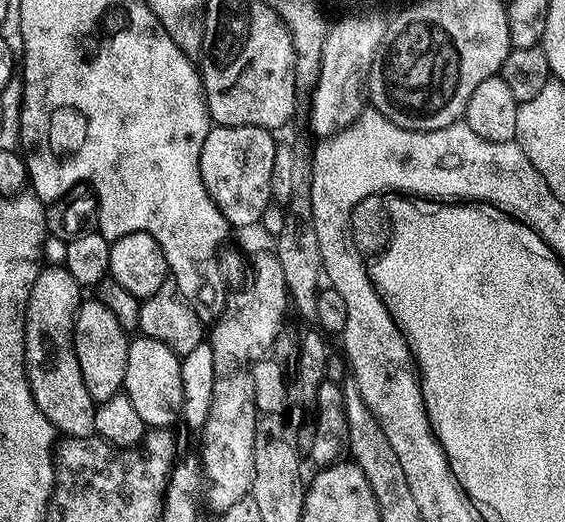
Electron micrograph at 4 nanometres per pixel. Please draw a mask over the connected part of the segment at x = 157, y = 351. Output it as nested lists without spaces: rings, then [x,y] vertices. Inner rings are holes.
[[[135,336],[128,347],[128,363],[124,367],[122,387],[148,427],[164,429],[173,426],[173,421],[177,422],[182,416],[182,357],[174,353],[168,343],[160,343],[160,339]]]

